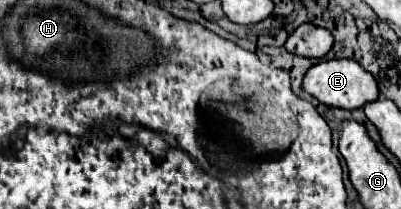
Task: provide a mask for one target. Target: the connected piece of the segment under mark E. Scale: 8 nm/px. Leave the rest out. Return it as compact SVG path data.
M334 58L334 60L322 60L318 64L314 64L302 82L302 88L312 94L314 98L318 98L322 104L326 106L338 106L338 108L360 108L366 102L374 102L378 100L380 92L378 92L378 84L374 80L374 76L358 62L352 58Z

